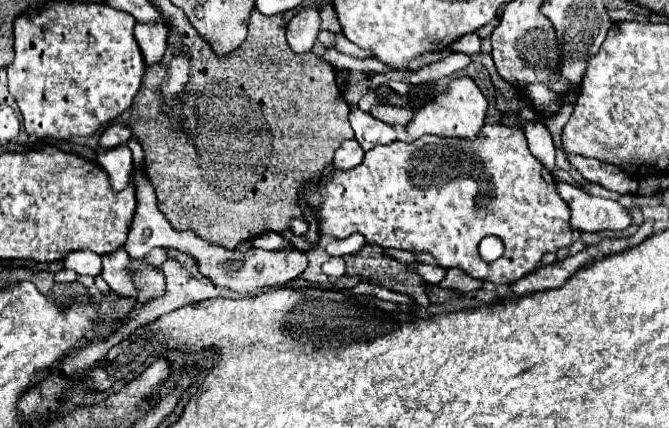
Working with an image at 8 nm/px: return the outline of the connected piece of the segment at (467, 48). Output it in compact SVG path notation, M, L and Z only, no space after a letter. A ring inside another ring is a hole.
M472 33L472 35L462 35L456 43L452 43L450 49L456 51L456 53L466 53L466 55L478 53L478 51L480 51L480 37L478 37L476 33Z

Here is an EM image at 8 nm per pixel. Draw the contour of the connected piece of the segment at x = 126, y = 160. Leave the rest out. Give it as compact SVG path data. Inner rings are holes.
M118 145L98 153L98 165L108 175L112 191L122 191L130 185L132 177L132 153L126 145Z

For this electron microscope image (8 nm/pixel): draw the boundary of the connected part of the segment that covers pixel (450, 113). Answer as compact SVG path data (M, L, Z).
M458 77L448 85L446 93L438 95L436 99L432 99L424 107L420 107L406 129L412 139L418 139L422 135L474 139L476 133L480 133L480 129L484 125L486 109L488 109L488 101L482 95L482 91L476 87L476 83L470 77Z

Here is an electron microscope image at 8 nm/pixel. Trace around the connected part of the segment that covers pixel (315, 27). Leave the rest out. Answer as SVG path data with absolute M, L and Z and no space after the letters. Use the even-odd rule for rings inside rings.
M314 7L300 9L286 25L286 41L294 53L306 53L320 31L320 15Z

